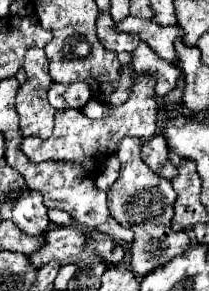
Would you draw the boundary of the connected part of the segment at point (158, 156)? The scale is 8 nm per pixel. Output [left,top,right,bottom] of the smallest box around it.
[141,134,177,180]

